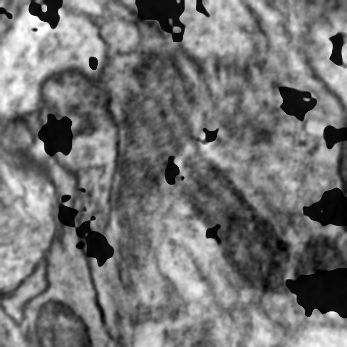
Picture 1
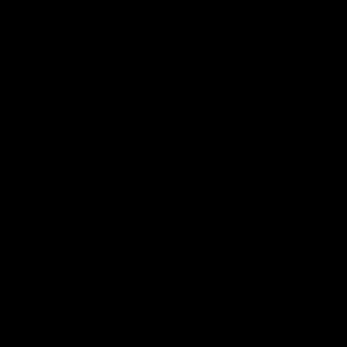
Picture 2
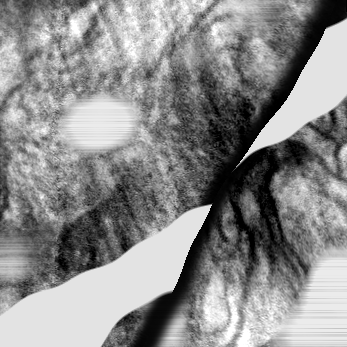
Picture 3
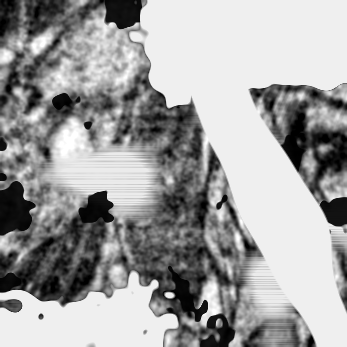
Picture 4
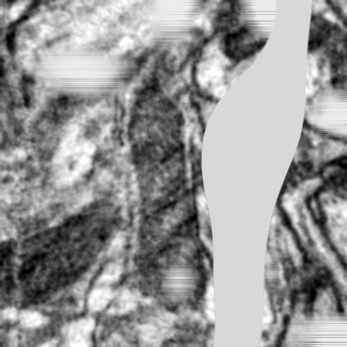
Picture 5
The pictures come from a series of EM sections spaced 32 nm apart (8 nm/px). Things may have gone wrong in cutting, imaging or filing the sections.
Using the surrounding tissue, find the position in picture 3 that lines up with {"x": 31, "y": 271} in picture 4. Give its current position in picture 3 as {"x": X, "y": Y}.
{"x": 75, "y": 239}

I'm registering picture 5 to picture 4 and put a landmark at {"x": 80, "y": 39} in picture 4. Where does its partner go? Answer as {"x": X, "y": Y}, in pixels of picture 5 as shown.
{"x": 62, "y": 5}

